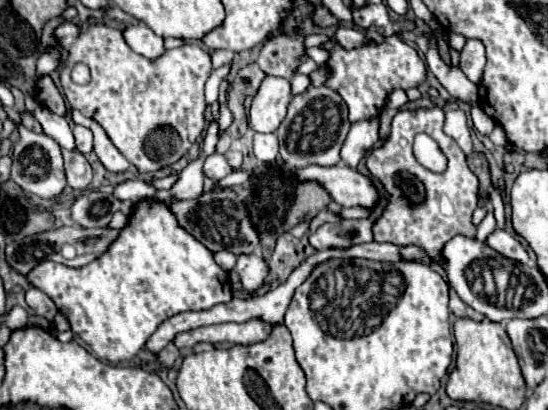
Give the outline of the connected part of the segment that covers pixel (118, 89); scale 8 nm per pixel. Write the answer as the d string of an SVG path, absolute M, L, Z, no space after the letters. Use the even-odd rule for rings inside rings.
M64 21L54 31L58 45L66 51L66 63L60 69L60 81L64 87L64 97L70 107L76 107L84 117L94 119L110 137L110 141L116 145L116 149L138 167L140 173L156 171L166 165L176 163L186 151L192 147L192 143L202 135L204 131L204 83L212 73L210 65L210 53L204 51L200 45L184 43L178 49L166 51L158 61L150 61L138 53L134 53L128 43L124 41L122 31L106 27L106 25L92 25L90 29L82 31L78 25ZM76 63L86 63L92 71L92 79L88 85L74 85L70 79L70 69Z

